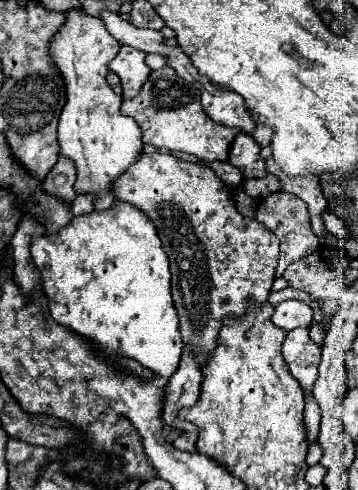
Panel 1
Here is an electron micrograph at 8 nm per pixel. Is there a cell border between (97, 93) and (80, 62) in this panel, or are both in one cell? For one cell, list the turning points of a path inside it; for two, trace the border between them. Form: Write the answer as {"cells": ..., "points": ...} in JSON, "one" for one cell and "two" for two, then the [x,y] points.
{"cells":"one","points":[[92,93]]}

